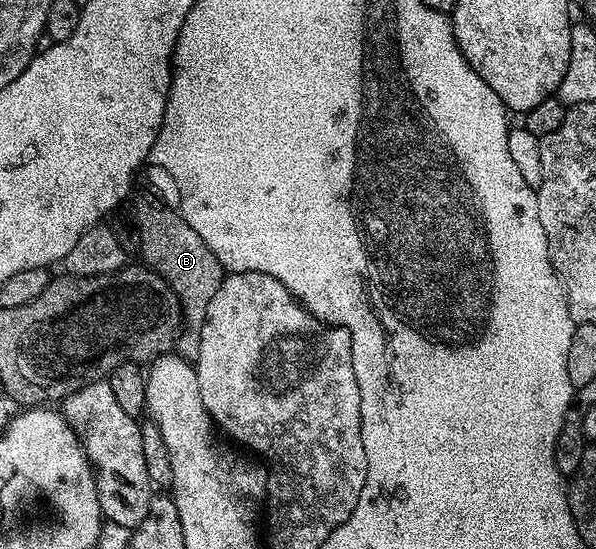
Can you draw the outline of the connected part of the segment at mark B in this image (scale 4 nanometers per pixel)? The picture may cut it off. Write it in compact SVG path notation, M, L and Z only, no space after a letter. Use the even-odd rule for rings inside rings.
M138 180L131 193L133 201L133 217L135 228L141 240L140 260L154 269L175 291L181 304L181 315L184 328L177 334L175 349L186 359L195 359L199 355L199 326L205 321L207 307L211 299L215 299L215 291L219 291L221 282L227 273L222 269L219 259L211 255L211 247L191 231L176 208L173 209L161 198L161 193L153 185Z

